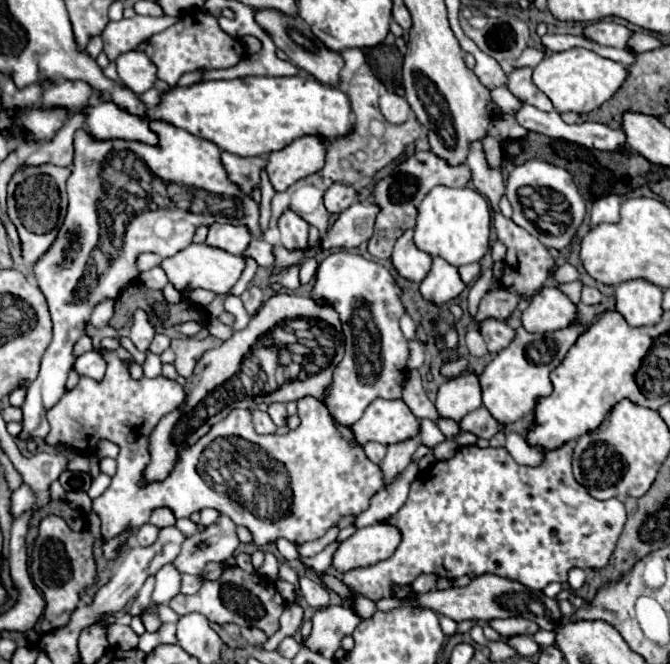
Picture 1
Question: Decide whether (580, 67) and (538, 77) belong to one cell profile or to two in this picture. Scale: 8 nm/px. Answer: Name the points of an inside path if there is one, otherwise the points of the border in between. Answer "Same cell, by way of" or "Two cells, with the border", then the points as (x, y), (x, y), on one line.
Same cell, by way of (559, 70)

